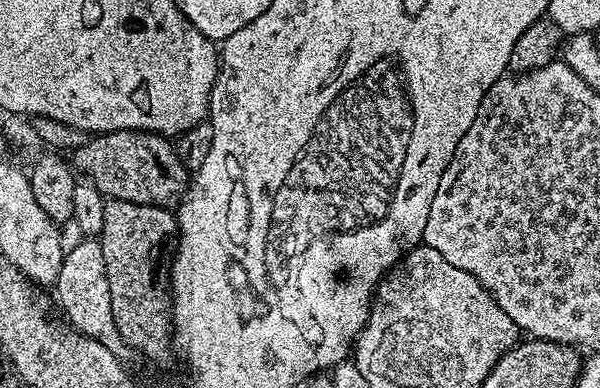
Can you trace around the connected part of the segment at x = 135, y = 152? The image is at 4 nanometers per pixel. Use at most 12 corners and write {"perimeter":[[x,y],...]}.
{"perimeter":[[116,129],[71,163],[110,200],[165,207],[189,183],[162,134]]}

